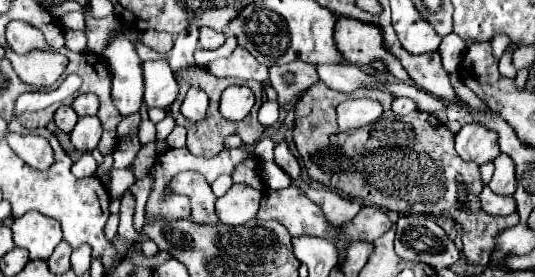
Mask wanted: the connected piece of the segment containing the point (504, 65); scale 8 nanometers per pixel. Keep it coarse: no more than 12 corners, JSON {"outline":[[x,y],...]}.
{"outline":[[519,46],[502,55],[498,69],[502,76],[513,78],[517,70],[512,54]]}

